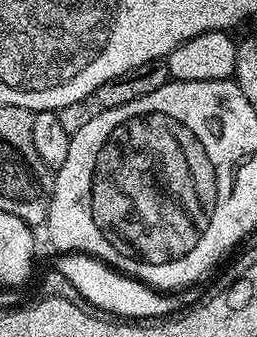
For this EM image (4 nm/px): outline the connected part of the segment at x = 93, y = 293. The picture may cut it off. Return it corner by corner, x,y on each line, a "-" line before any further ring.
67,252
58,258
60,259
57,263
54,263
55,270
62,273
82,293
84,301
89,306
109,310
120,319
142,321
174,315
184,308
197,304
202,297
199,291
201,288
196,285
175,293
158,292
155,288
147,287
147,284
140,280
127,276
90,255
82,255
79,252

